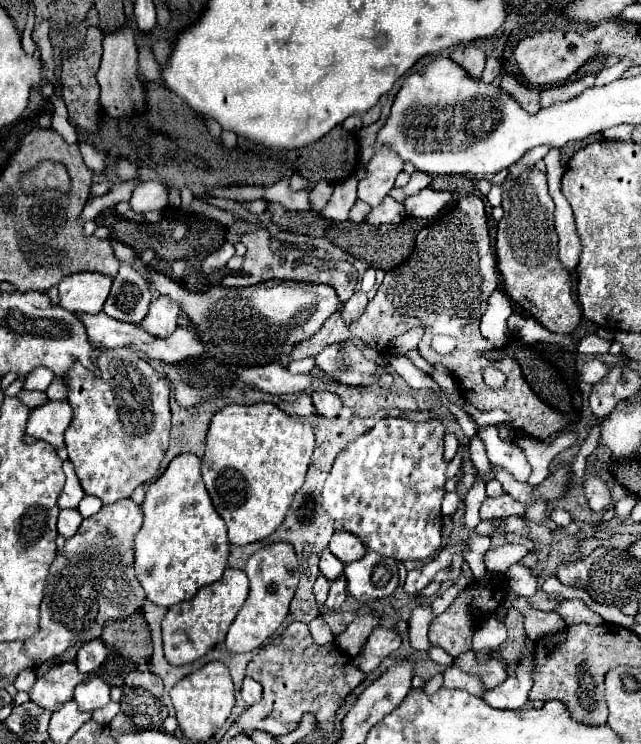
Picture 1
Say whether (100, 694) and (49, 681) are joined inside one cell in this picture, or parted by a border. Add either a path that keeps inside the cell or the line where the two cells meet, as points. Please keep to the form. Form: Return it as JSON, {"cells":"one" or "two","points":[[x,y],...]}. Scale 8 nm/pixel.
{"cells":"two","points":[[73,699],[74,690],[76,689],[76,686],[78,686],[78,684],[81,684],[82,682],[87,681],[89,675]]}

